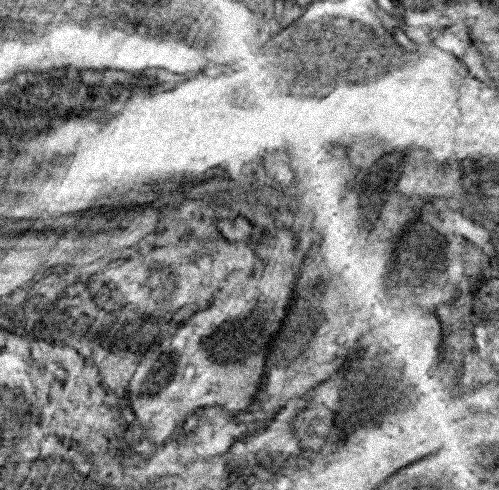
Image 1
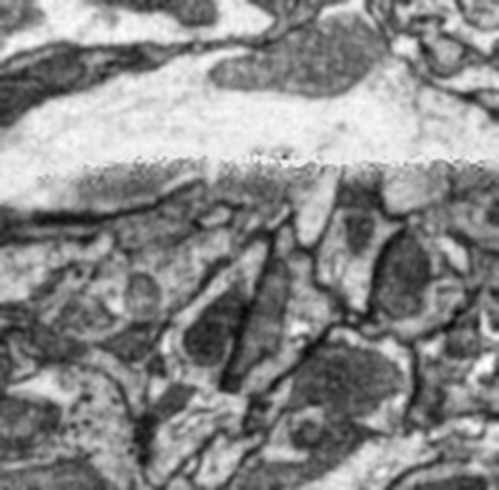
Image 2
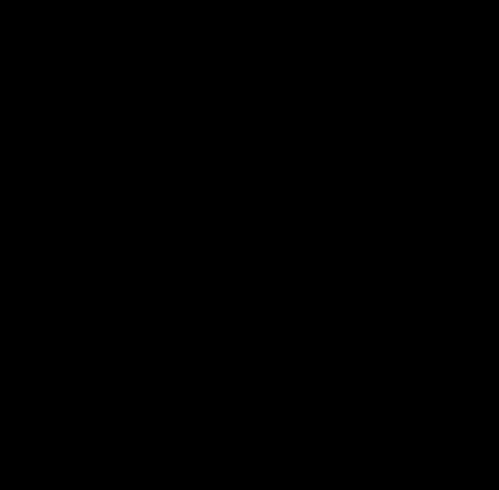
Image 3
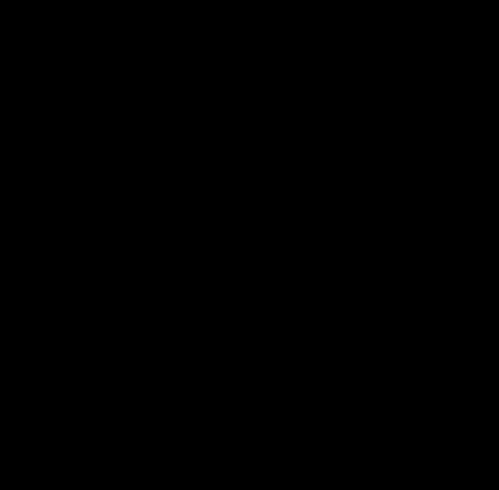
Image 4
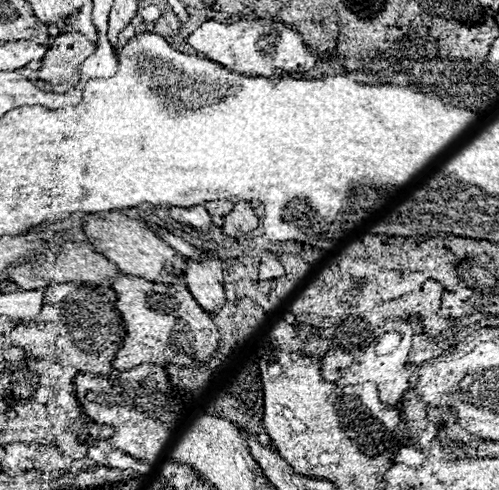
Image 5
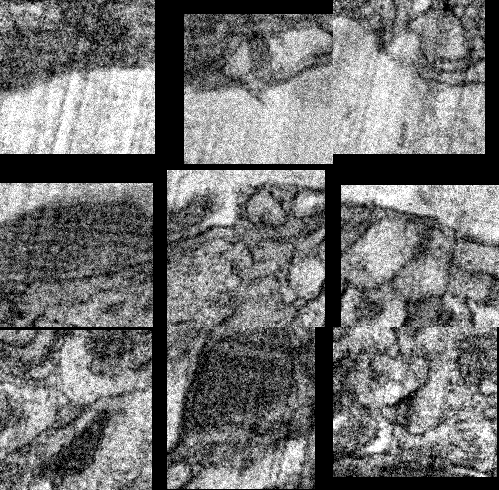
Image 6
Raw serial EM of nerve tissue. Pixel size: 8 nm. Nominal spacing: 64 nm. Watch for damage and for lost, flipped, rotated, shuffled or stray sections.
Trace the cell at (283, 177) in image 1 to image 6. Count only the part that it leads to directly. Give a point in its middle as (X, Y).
(262, 208)

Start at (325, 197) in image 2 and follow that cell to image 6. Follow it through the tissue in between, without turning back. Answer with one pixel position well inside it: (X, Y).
(307, 272)

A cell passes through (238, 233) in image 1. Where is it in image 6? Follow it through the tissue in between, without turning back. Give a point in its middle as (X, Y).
(238, 256)

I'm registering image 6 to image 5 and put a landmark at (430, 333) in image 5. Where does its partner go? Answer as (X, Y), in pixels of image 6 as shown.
(43, 352)

